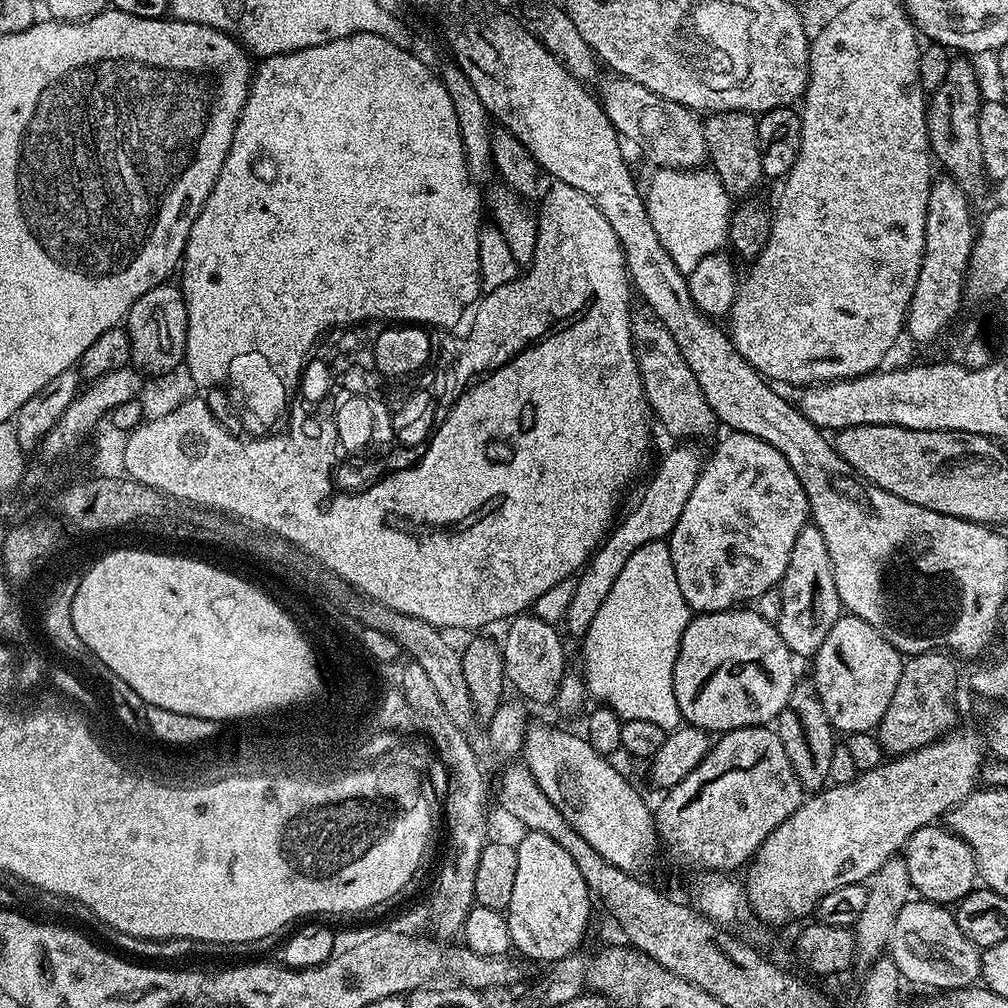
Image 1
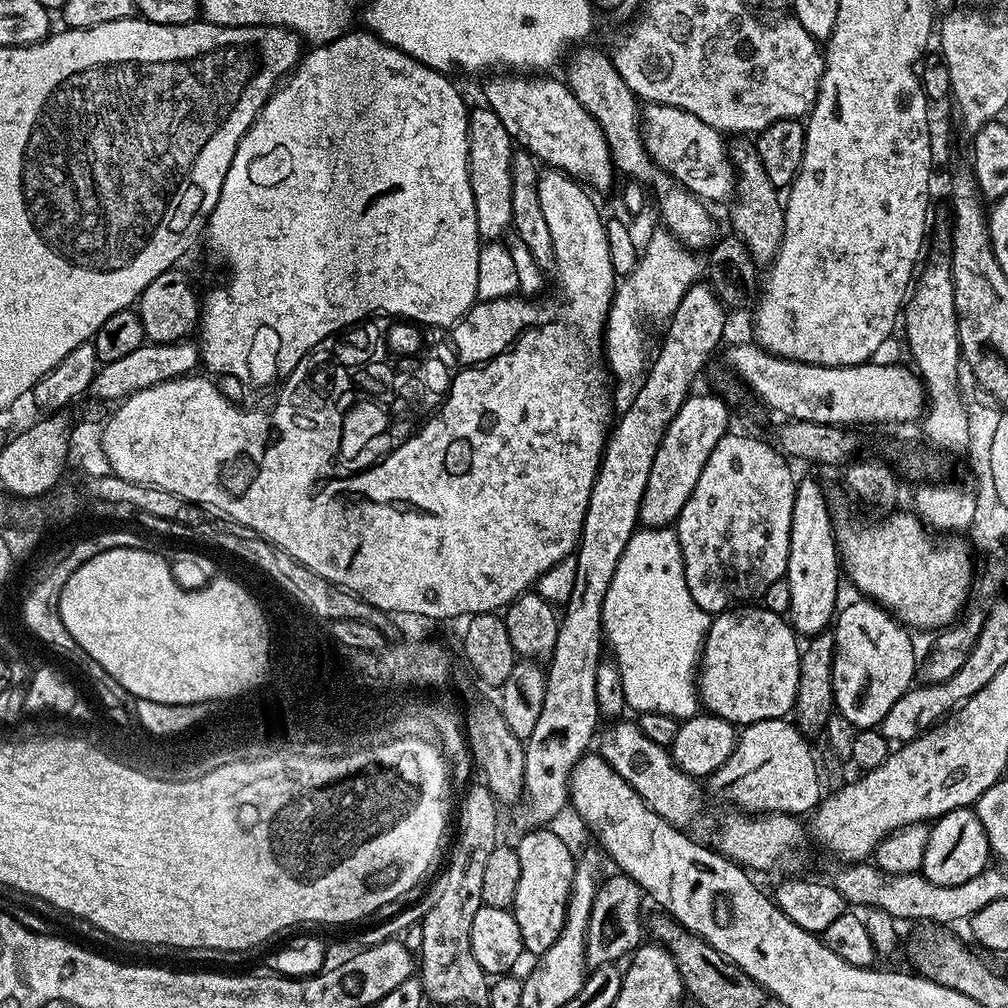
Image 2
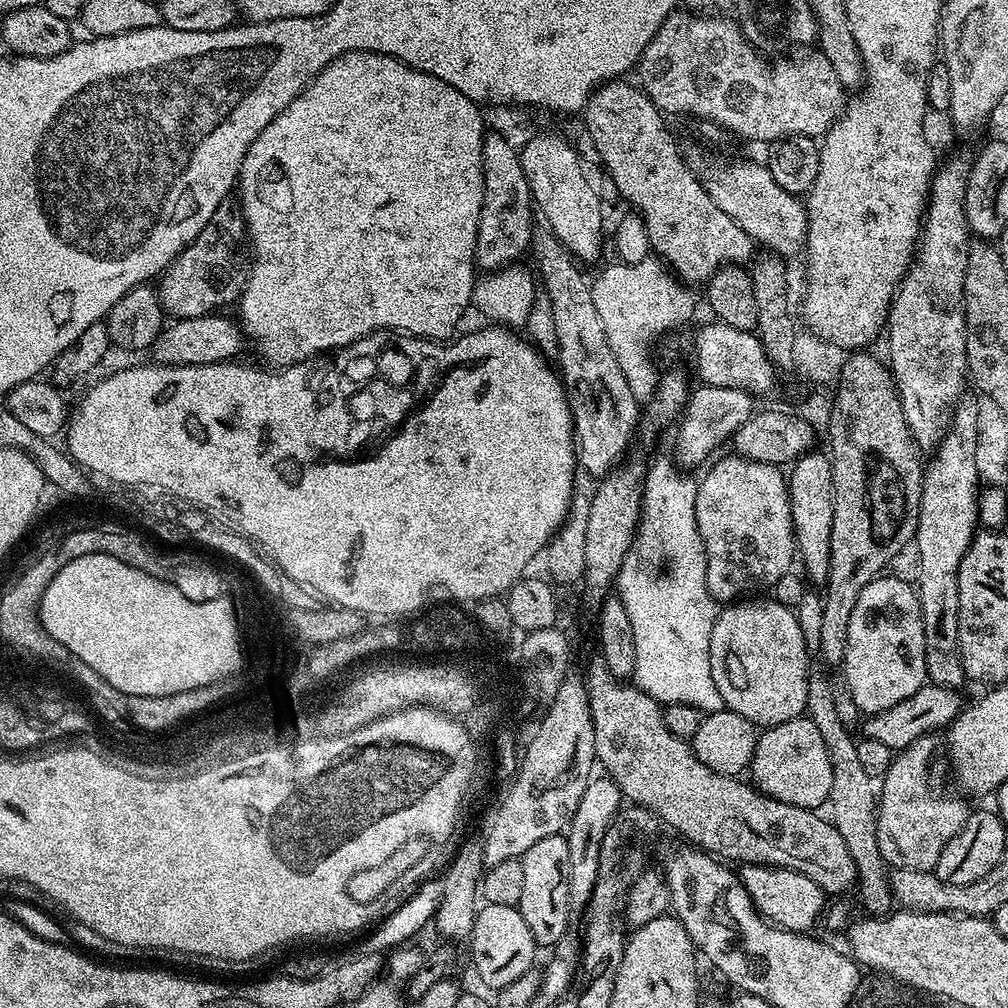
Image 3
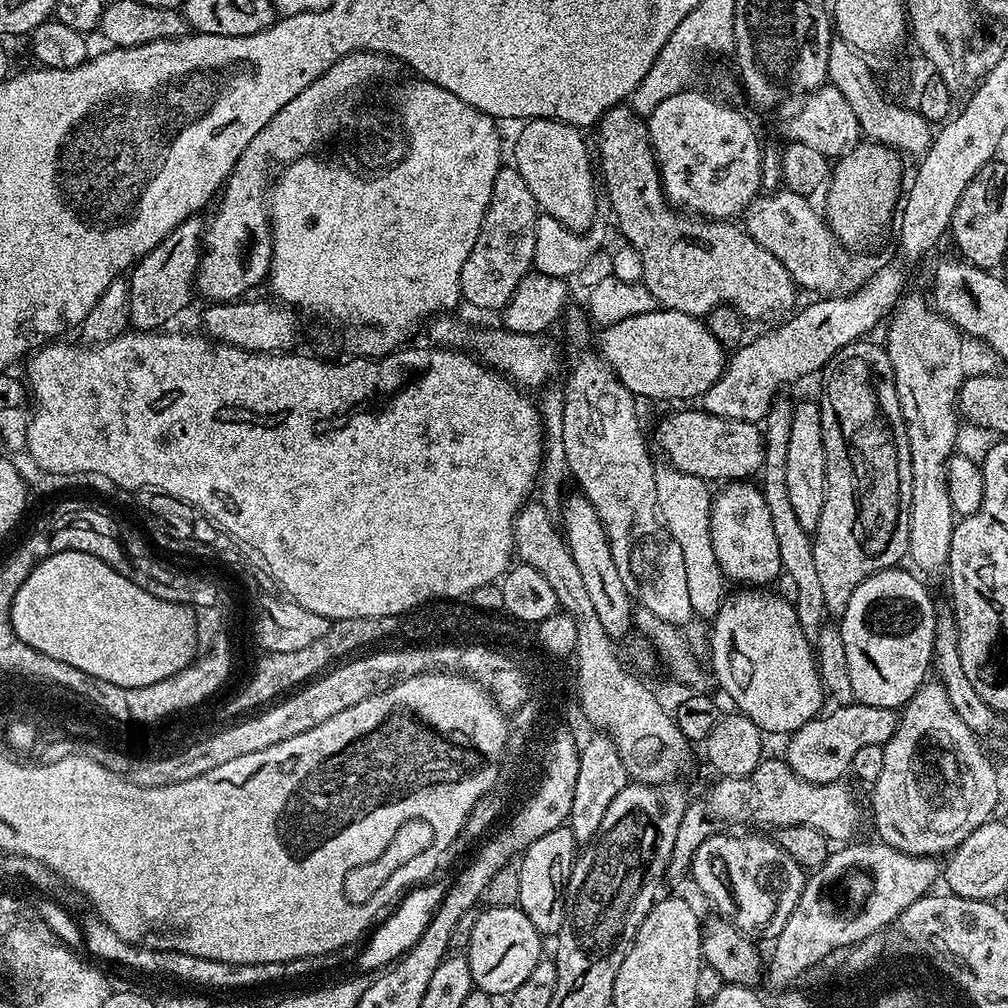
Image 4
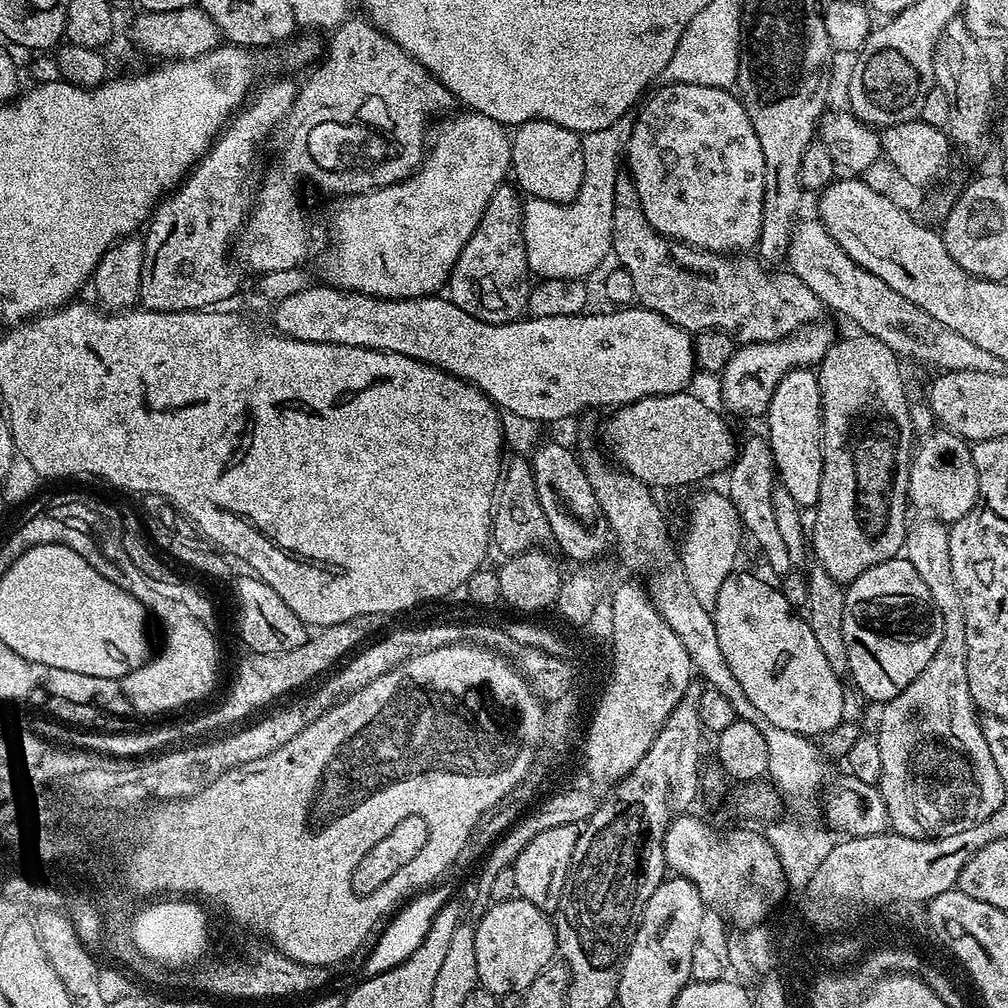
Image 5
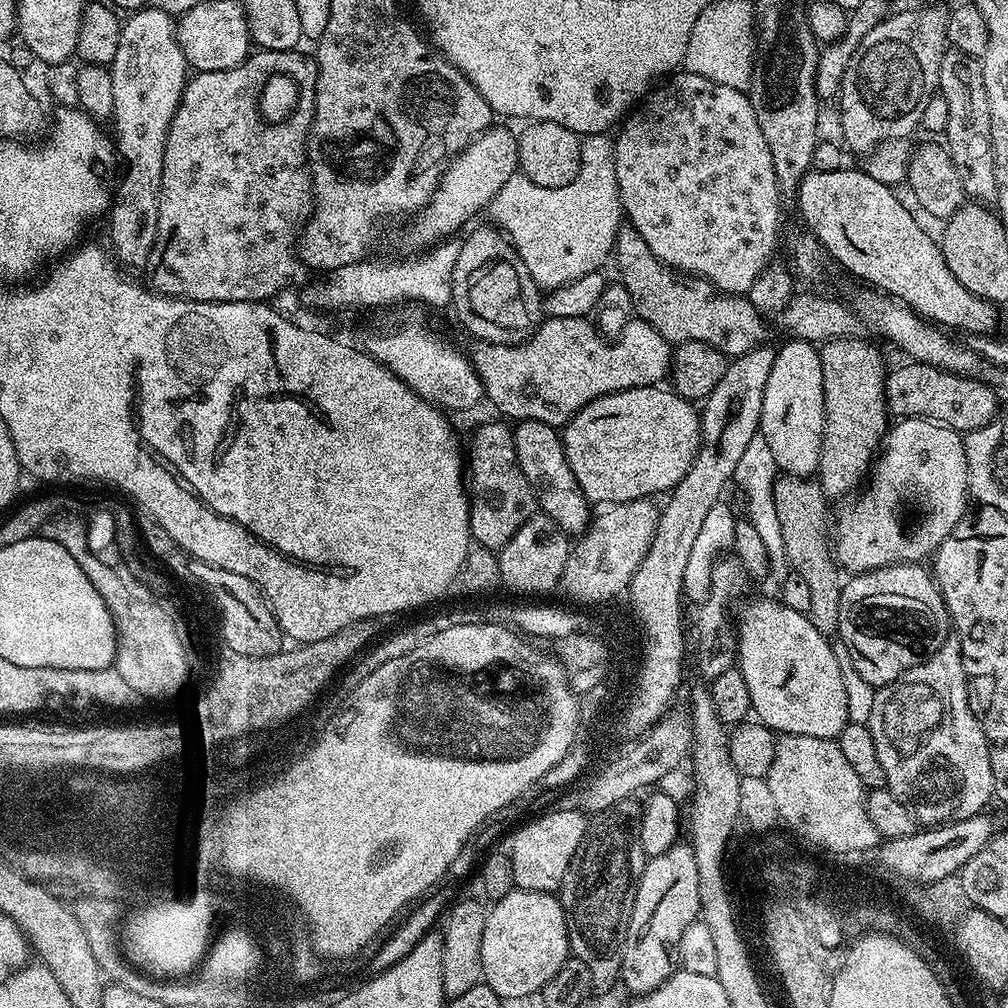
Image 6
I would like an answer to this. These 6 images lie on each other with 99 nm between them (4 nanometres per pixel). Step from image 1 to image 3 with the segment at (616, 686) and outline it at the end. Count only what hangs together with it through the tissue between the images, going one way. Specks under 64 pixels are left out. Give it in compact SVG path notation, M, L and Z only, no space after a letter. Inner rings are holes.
M671 455L656 456L652 460L652 465L647 465L642 481L642 507L640 510L640 526L636 530L636 538L632 541L632 548L626 554L626 558L622 562L620 572L616 575L614 585L615 595L620 597L622 606L626 606L626 618L630 620L630 630L634 634L634 670L631 679L637 688L641 688L650 698L654 698L657 704L663 706L666 704L689 704L694 706L702 713L711 713L722 711L724 707L724 699L722 694L718 694L718 686L714 682L714 674L710 666L710 638L714 630L714 622L718 615L718 602L710 594L710 590L706 586L704 579L706 578L706 562L704 561L704 547L702 546L702 538L698 534L698 522L694 518L694 502L696 501L697 481L691 480L688 476L676 472L678 465Z

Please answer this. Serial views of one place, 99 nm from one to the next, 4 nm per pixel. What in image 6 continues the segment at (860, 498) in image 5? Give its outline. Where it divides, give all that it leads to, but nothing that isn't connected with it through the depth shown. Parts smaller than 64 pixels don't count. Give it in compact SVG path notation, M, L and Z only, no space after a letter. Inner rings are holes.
M847 336L825 340L819 345L824 391L824 433L818 483L828 498L844 496L852 491L855 493L861 487L874 463L874 453L881 447L890 427L888 403L884 397L884 356L864 339Z

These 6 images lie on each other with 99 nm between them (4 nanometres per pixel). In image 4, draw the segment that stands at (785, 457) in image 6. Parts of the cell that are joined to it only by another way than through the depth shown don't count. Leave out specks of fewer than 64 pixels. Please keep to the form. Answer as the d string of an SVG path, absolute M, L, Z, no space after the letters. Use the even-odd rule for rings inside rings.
M815 399L804 400L792 409L790 422L790 446L786 457L786 486L790 489L790 503L794 505L794 515L809 532L815 533L818 518L822 518L822 502L826 502L826 454L822 442L822 422L820 405Z

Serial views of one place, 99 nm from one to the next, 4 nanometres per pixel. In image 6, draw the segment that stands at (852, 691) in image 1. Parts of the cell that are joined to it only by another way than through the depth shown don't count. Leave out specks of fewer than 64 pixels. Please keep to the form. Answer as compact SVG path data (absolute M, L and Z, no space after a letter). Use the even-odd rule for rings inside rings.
M923 563L891 564L873 572L861 572L853 575L842 590L840 609L838 610L839 639L850 650L850 662L854 662L854 670L866 678L872 687L883 688L894 682L906 670L929 660L946 642L950 634L948 607L944 605L944 597L936 587L933 573L924 569Z

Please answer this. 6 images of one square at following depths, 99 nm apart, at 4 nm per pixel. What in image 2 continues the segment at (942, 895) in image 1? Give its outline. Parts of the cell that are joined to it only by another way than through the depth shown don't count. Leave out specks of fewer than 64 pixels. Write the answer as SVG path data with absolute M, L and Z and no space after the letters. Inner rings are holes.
M971 807L950 810L931 825L926 854L922 860L922 875L927 880L938 882L938 886L958 886L982 874L989 864L990 849L986 830Z

